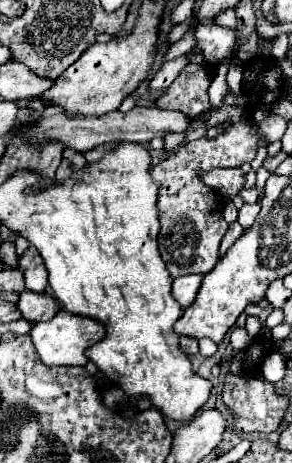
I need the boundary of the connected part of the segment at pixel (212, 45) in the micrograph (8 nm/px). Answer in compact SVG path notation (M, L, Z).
M198 24L194 38L196 48L202 52L204 60L208 64L220 64L232 52L236 32L216 24Z

